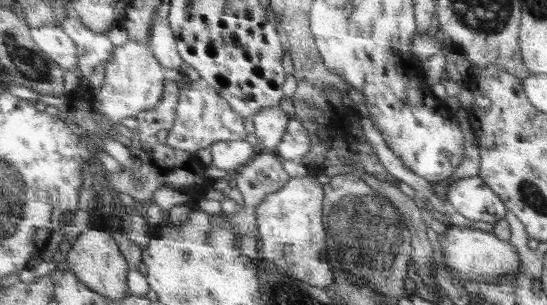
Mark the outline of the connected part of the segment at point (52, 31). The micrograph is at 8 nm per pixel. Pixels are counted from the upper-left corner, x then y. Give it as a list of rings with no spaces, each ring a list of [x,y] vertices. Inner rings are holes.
[[[56,25],[33,27],[32,36],[42,51],[50,55],[58,65],[66,71],[80,73],[77,43],[62,27]]]

